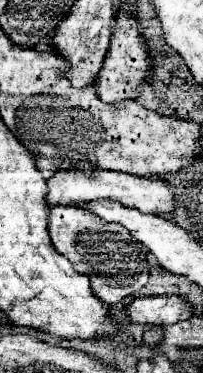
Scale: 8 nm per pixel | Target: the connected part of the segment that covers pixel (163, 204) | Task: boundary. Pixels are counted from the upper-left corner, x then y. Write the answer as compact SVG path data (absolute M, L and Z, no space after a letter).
M68 168L68 170L56 170L54 176L48 180L48 196L46 200L56 206L74 206L80 202L92 202L92 200L116 200L124 206L138 208L140 212L150 214L162 214L174 210L174 194L168 190L166 182L154 176L134 176L126 172L110 172L110 170L96 170L86 172L80 168Z

